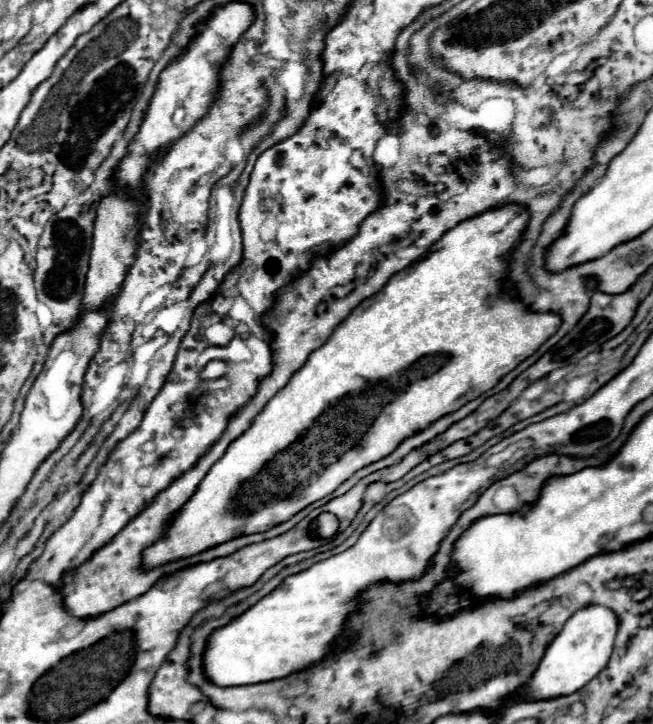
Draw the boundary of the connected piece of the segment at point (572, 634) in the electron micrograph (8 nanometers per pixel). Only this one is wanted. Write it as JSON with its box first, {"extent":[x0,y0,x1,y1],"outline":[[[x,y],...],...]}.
{"extent":[518,605,618,701],"outline":[[[588,605],[584,609],[578,609],[566,621],[562,633],[550,643],[534,677],[524,689],[518,689],[518,695],[524,695],[527,701],[538,701],[548,697],[570,695],[580,687],[584,687],[606,667],[612,655],[616,629],[618,629],[618,619],[612,609],[602,605]]]}

